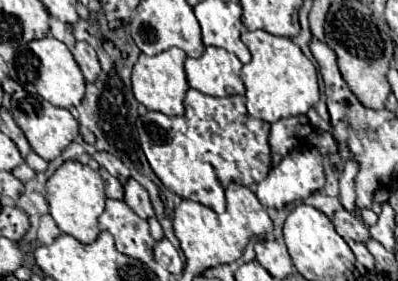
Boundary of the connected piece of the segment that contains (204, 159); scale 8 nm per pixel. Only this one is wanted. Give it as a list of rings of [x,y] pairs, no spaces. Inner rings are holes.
[[[189,89],[185,95],[185,115],[167,117],[159,111],[147,111],[137,119],[137,133],[141,149],[159,181],[171,193],[197,201],[215,213],[225,211],[223,191],[229,183],[249,187],[263,181],[273,167],[267,143],[269,123],[251,117],[241,95],[211,97]]]

